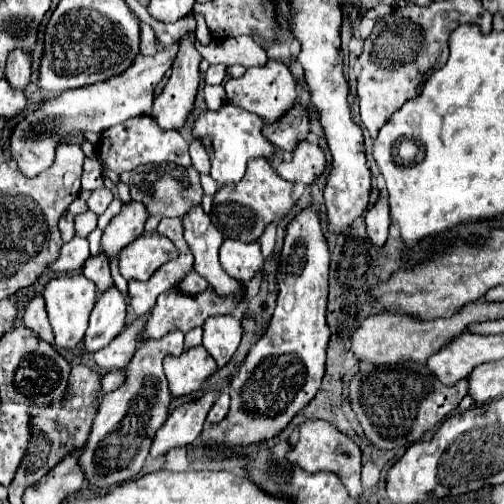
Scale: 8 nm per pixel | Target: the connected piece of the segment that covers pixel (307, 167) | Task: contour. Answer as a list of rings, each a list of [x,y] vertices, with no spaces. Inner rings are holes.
[[[308,141],[298,143],[298,147],[292,151],[290,163],[280,163],[276,167],[278,175],[290,183],[302,181],[304,185],[314,183],[322,171],[326,169],[326,155],[318,145],[312,145]]]

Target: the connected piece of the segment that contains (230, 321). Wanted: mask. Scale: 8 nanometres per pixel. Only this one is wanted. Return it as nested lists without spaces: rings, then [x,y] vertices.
[[[234,315],[210,317],[204,323],[204,347],[218,367],[224,367],[236,353],[242,339],[242,323]]]

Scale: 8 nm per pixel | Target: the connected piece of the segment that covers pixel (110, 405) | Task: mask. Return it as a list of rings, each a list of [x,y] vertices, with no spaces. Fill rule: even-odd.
[[[172,331],[160,341],[142,343],[126,365],[126,383],[120,389],[102,397],[92,431],[78,457],[78,465],[84,471],[84,477],[96,491],[108,491],[110,487],[130,481],[140,473],[144,459],[150,451],[152,437],[166,421],[168,405],[172,401],[162,361],[166,355],[180,355],[182,351],[184,335],[180,331]]]

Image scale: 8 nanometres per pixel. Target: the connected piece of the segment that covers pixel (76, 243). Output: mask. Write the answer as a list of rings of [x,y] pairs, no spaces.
[[[74,237],[70,243],[64,243],[60,249],[60,255],[54,263],[50,263],[50,269],[46,269],[42,275],[60,275],[60,273],[72,273],[84,267],[86,259],[90,257],[90,249],[88,249],[88,239],[82,237]]]

